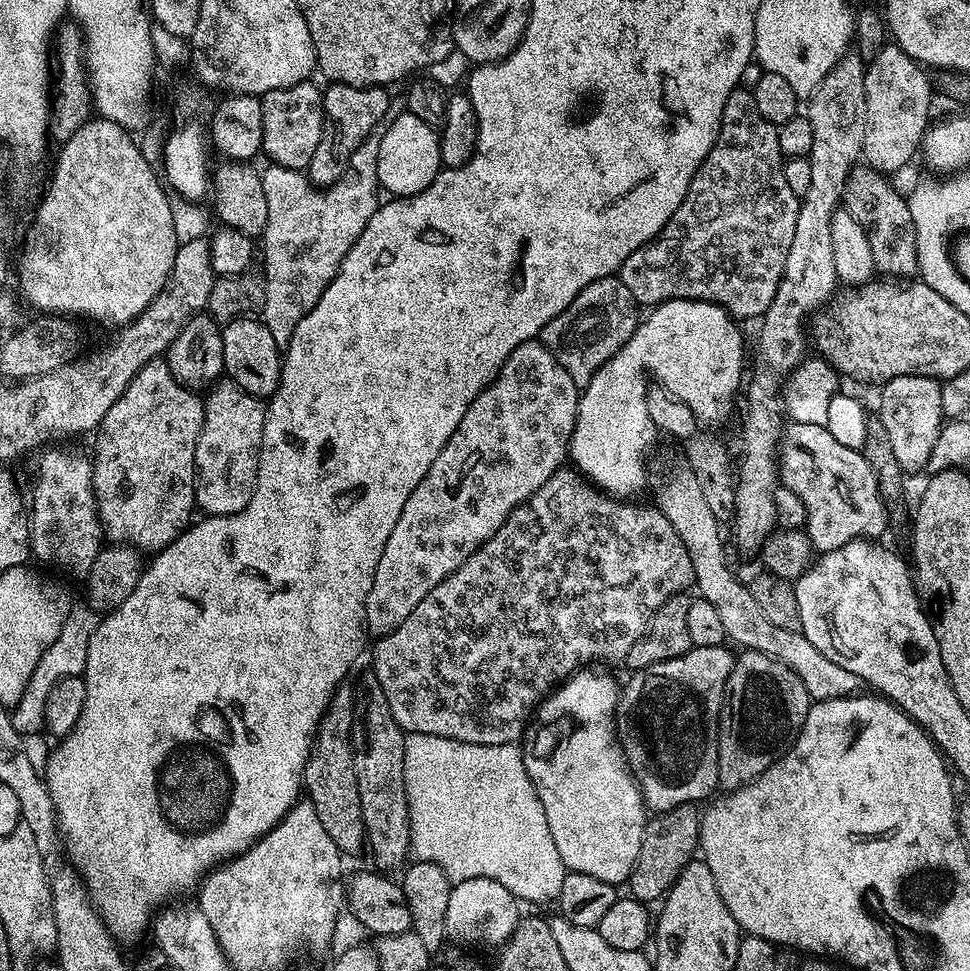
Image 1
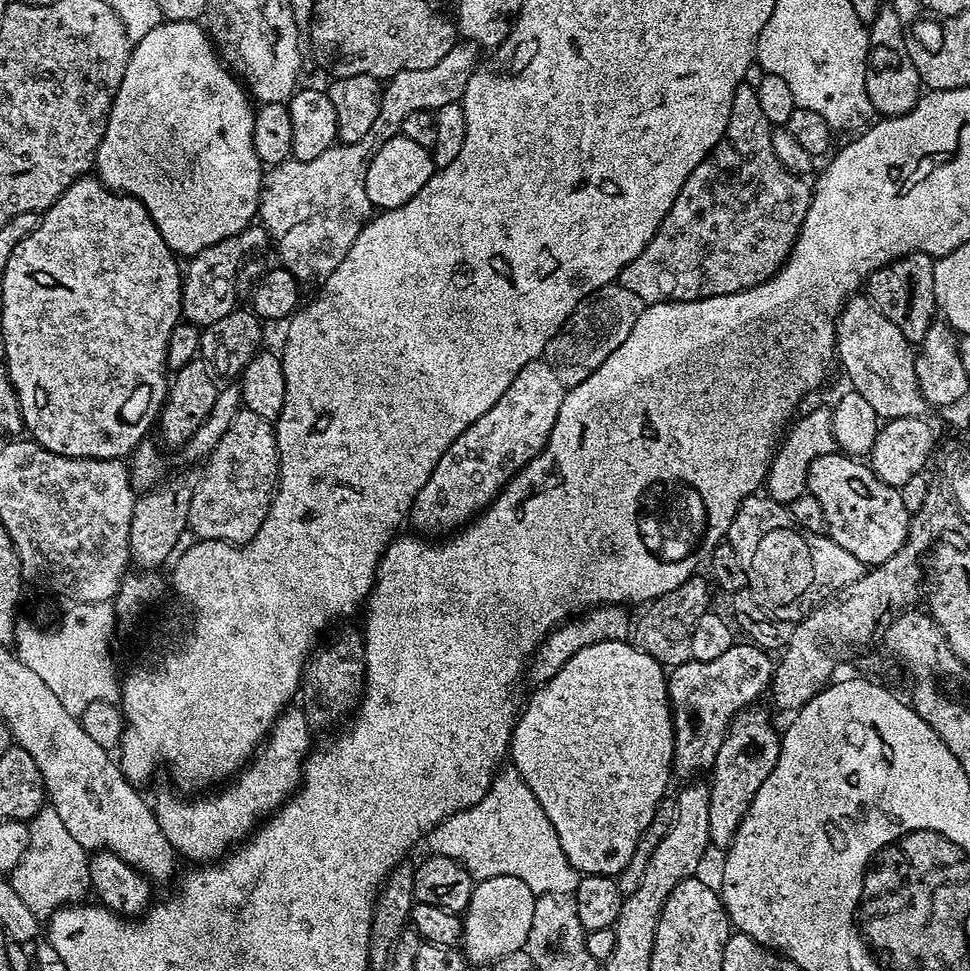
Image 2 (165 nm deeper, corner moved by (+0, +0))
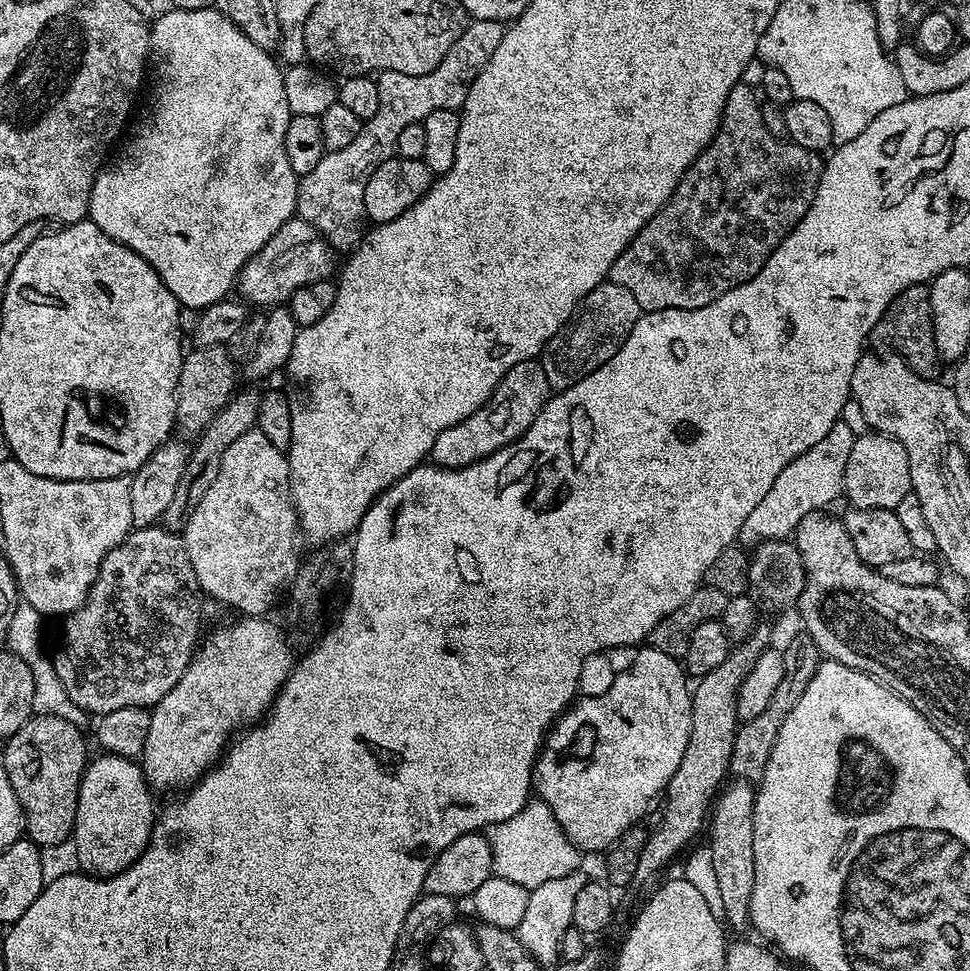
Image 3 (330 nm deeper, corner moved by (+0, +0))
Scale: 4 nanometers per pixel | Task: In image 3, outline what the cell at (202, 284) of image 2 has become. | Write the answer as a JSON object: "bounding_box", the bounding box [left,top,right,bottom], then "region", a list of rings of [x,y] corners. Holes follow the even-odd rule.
{"bounding_box":[234,218,333,310],"region":[[[299,218],[287,220],[272,235],[270,242],[266,242],[262,250],[251,256],[246,266],[242,266],[234,285],[235,291],[240,291],[238,296],[241,301],[249,305],[261,304],[264,310],[287,305],[300,288],[311,288],[320,280],[327,280],[333,275],[332,255],[332,245],[319,230],[310,226],[310,222]]]}

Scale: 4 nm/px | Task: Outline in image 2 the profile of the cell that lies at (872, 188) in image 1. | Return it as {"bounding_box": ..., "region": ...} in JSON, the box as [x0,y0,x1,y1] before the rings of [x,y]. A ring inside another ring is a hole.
{"bounding_box":[866,252,938,342],"region":[[[911,252],[909,256],[901,256],[887,264],[885,268],[868,275],[866,295],[869,300],[907,340],[919,342],[924,339],[926,330],[938,316],[936,295],[934,294],[934,260],[925,252]]]}

